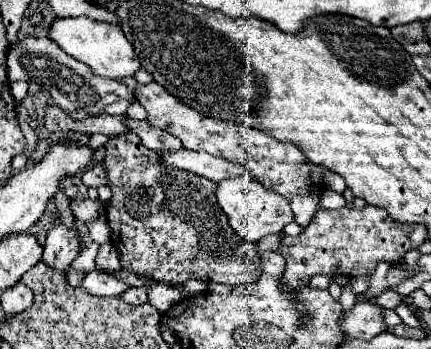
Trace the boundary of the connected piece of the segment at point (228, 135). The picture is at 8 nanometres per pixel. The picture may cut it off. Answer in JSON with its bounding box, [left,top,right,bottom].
[135,83,325,227]

